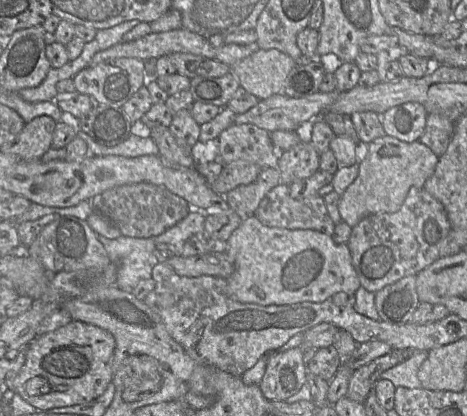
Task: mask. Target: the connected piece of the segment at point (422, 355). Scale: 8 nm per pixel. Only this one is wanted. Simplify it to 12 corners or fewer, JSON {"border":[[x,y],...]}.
{"border":[[413,350],[382,372],[395,387],[422,388],[417,374],[428,351]]}

